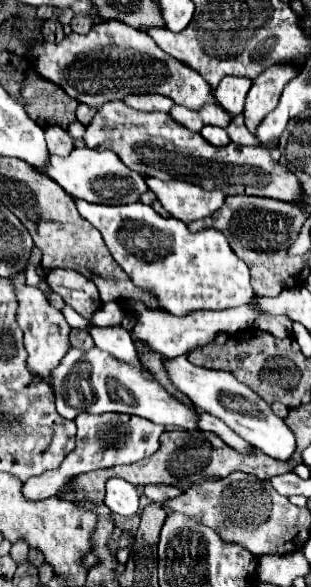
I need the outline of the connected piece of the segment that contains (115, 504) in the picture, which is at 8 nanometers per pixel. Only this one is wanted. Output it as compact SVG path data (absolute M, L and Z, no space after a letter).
M121 478L107 480L107 494L105 494L107 506L121 516L131 516L139 508L139 492L133 484Z

